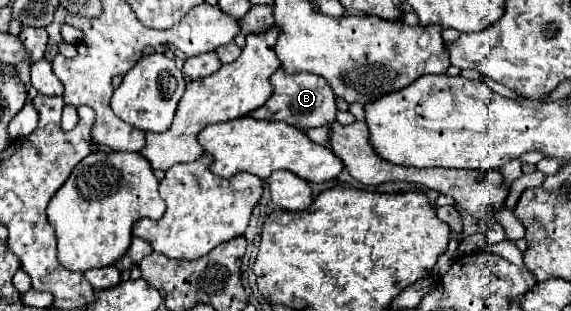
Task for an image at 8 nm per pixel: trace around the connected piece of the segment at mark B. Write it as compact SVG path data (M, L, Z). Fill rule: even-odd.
M278 69L272 77L270 83L274 87L272 97L252 111L250 115L254 119L266 119L266 121L284 121L296 129L312 129L320 125L328 125L336 117L336 99L330 89L330 85L320 77L312 73L294 73L294 75L284 75L282 69Z

